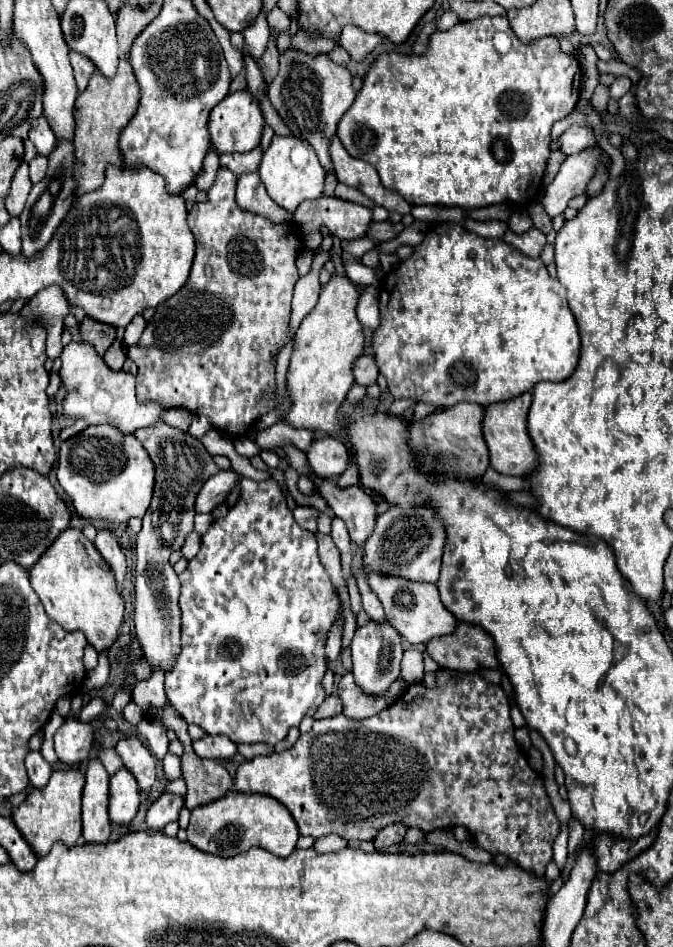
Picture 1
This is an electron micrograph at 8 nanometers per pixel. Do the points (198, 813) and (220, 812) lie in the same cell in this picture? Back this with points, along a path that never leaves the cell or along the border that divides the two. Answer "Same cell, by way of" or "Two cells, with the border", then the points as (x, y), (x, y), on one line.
Same cell, by way of (208, 812)

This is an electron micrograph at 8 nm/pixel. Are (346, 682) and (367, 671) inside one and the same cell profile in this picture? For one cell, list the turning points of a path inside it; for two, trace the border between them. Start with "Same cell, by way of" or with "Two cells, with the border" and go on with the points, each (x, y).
Two cells, with the border (352, 673), (355, 684), (365, 694), (371, 695), (376, 699), (384, 698), (391, 689), (391, 686), (400, 677)

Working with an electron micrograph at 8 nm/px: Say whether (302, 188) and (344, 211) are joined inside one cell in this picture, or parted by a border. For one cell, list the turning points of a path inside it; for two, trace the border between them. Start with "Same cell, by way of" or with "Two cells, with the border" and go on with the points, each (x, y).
Two cells, with the border (294, 213), (295, 210), (297, 210), (297, 208), (299, 207), (299, 204), (301, 204), (301, 202), (307, 201), (308, 199), (320, 198), (324, 194)

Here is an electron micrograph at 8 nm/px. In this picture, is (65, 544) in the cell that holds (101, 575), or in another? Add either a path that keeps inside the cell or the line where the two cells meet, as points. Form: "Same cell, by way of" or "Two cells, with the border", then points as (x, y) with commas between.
Same cell, by way of (89, 577)

